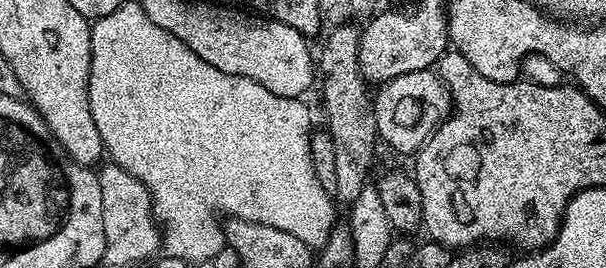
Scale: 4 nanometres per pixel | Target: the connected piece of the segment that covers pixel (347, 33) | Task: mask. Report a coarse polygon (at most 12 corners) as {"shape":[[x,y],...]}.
{"shape":[[352,23],[333,26],[318,73],[334,141],[335,200],[366,191],[378,144]]}

